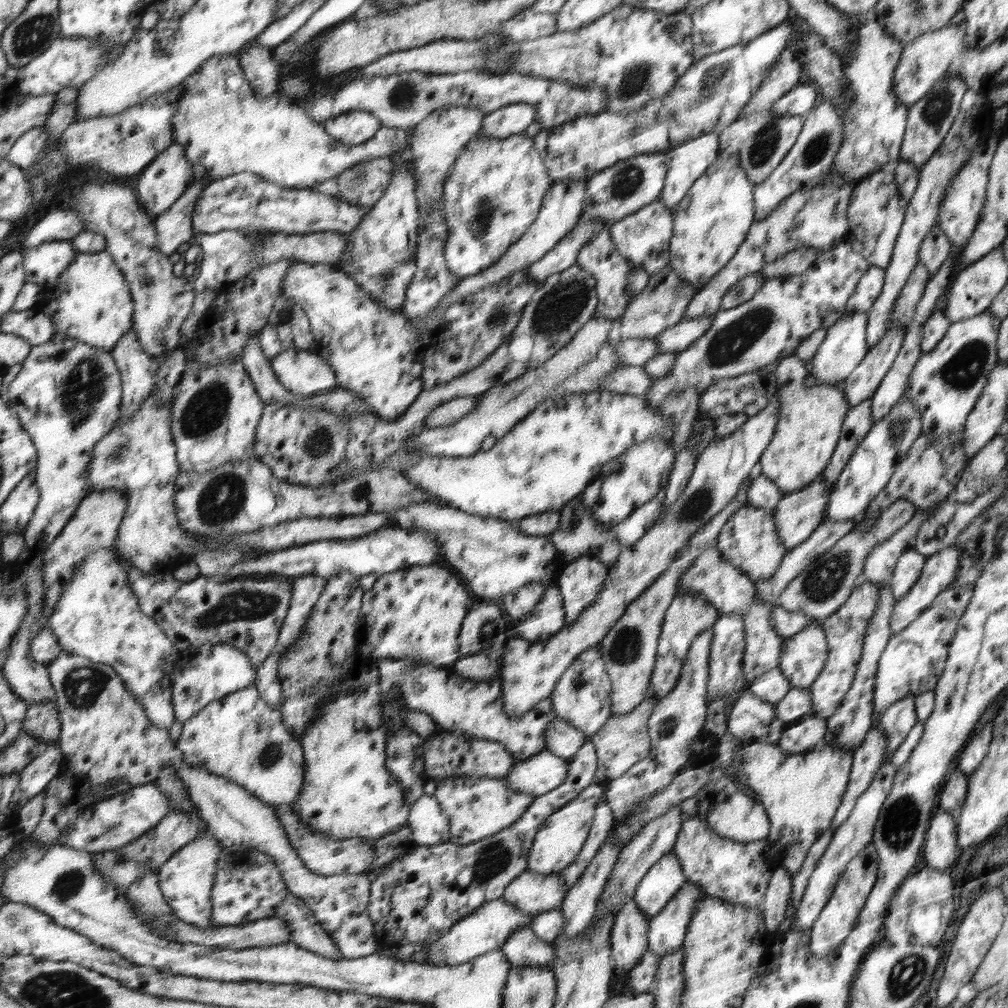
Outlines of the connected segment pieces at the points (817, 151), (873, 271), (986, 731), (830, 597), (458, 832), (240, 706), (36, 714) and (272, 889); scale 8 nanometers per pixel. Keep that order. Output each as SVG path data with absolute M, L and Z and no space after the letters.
M830 103L817 104L806 114L803 130L783 162L764 182L755 185L755 222L770 216L793 192L822 178L832 166L842 142L843 120L838 110Z
M870 265L859 281L858 288L847 301L844 315L866 312L880 296L885 283L885 268Z
M987 723L980 732L973 734L972 738L967 741L966 748L960 753L960 762L957 762L958 769L965 774L967 779L987 755L992 737L992 724Z
M901 498L891 504L884 512L879 514L876 526L868 529L867 533L852 531L846 537L842 537L823 556L816 558L794 581L791 581L778 598L779 605L788 611L800 612L814 617L825 619L831 617L852 592L852 588L861 581L861 574L867 563L871 550L880 542L890 538L896 530L900 530L916 512L915 503Z
M450 775L437 781L433 789L440 806L443 807L443 813L450 819L448 842L460 845L481 841L513 825L536 797L524 791L511 789L503 778L485 776Z
M256 686L220 698L183 722L178 750L192 768L204 769L243 786L272 804L292 804L306 781L302 743L287 730L282 711L268 704Z
M50 701L32 705L28 711L23 732L41 738L46 743L59 740L63 733L63 719L59 705Z
M232 848L222 850L218 860L218 874L213 886L213 920L220 925L242 925L261 919L274 917L290 894L282 871L271 855L256 852L252 848Z

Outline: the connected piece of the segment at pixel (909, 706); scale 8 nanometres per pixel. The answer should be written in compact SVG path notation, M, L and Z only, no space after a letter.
M912 695L904 697L902 701L895 702L879 718L879 726L884 729L884 733L887 735L884 763L890 762L894 751L902 744L917 721L915 696Z

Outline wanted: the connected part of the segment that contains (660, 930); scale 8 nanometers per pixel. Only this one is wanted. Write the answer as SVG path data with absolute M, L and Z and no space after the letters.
M686 881L663 910L650 919L650 951L666 956L683 947L700 897L704 894L694 883Z

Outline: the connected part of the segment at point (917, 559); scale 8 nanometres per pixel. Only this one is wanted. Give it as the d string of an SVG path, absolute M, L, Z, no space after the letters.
M914 548L907 550L907 553L899 559L890 582L894 600L898 601L902 597L907 596L909 590L919 580L926 561L927 558L919 554Z

